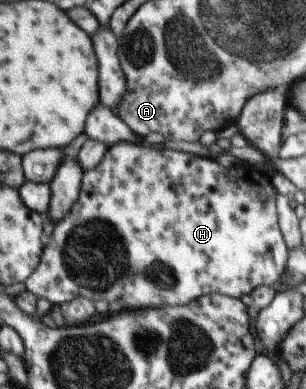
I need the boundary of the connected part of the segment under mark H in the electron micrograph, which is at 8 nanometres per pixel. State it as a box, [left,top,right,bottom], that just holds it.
[24,142,289,306]

